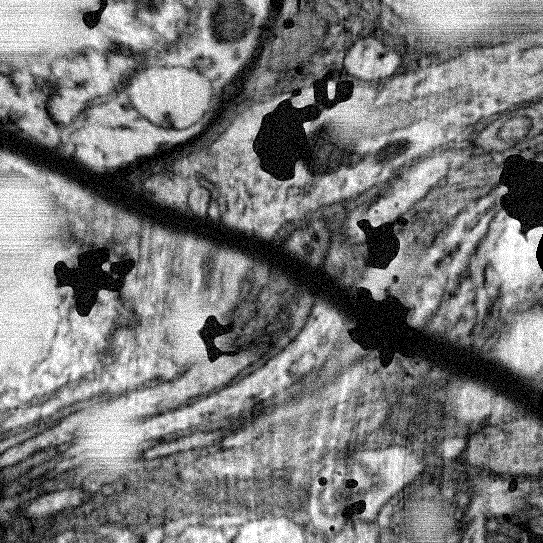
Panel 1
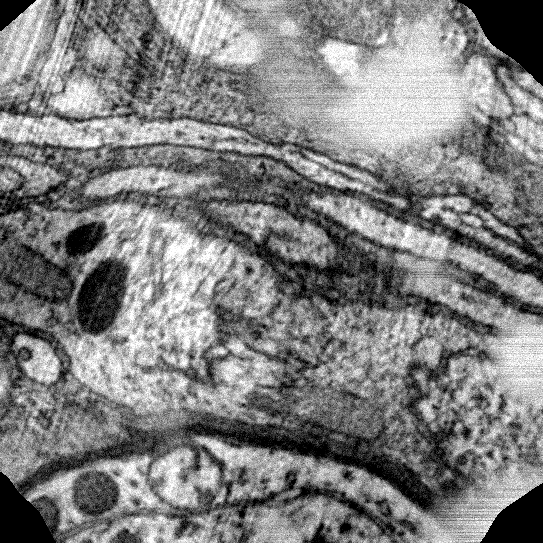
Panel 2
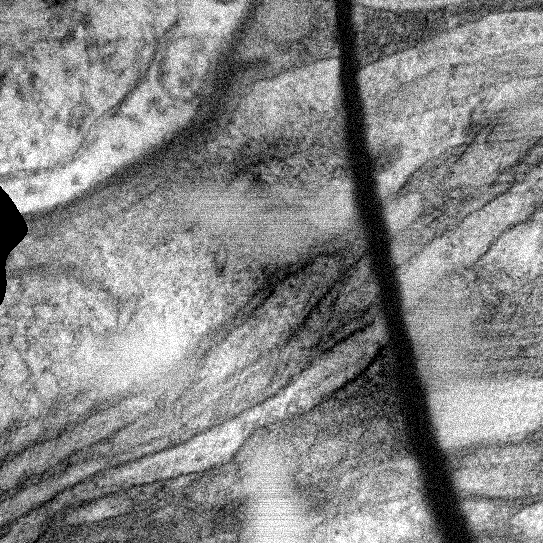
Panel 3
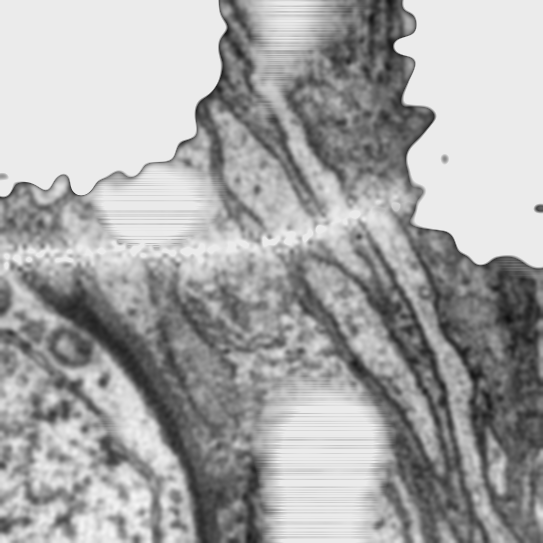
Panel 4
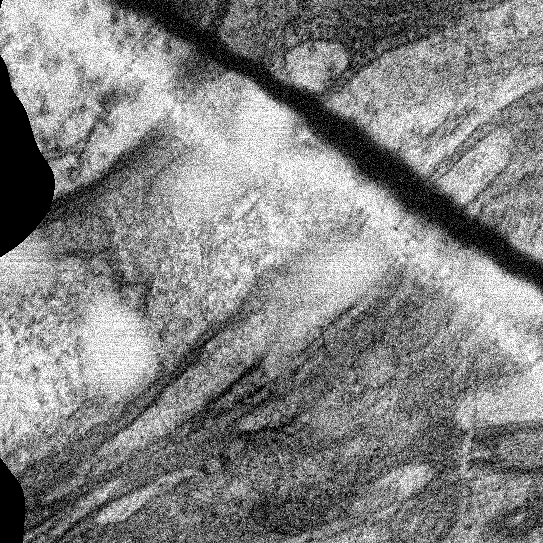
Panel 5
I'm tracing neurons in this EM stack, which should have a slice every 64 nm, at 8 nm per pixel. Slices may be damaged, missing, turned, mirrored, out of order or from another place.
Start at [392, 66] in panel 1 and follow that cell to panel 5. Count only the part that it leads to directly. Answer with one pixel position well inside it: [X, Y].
[312, 66]

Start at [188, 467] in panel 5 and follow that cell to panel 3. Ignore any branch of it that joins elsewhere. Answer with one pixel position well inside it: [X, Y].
[111, 507]

